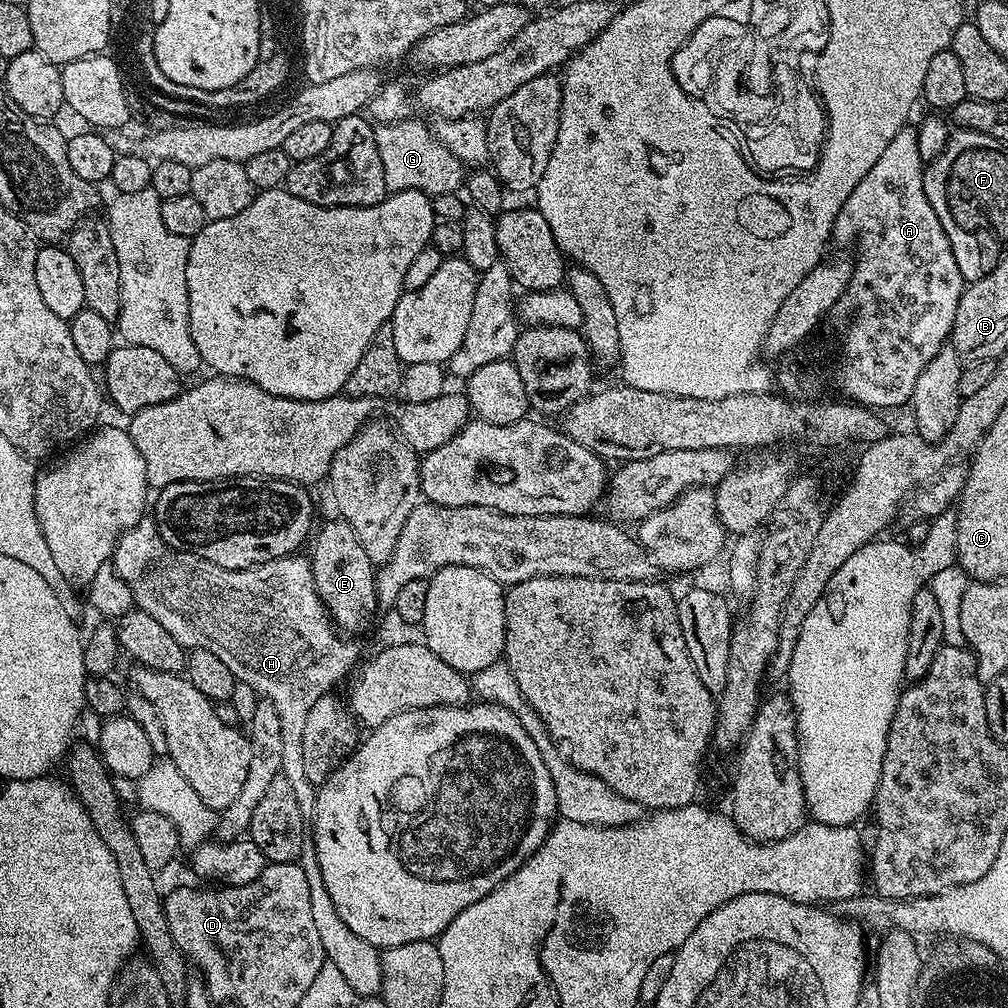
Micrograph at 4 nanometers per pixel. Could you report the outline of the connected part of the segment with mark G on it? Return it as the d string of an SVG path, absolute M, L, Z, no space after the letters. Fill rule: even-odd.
M412 119L382 122L375 127L375 141L378 143L383 178L386 179L388 190L393 193L418 189L434 198L442 194L457 193L466 180L465 165L450 154L450 150L446 150L430 128L427 129L422 123Z

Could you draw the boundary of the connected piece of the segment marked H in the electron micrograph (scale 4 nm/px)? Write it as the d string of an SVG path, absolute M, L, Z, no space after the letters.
M152 518L140 520L130 530L126 530L120 535L120 541L116 543L116 549L112 551L110 563L116 569L117 575L125 580L126 586L132 591L135 607L141 608L143 612L154 618L158 618L158 622L162 624L163 629L171 637L176 638L185 650L205 648L211 650L214 654L218 654L218 658L222 658L222 662L226 662L226 666L230 666L230 670L236 675L237 681L248 683L260 698L269 700L274 706L274 710L278 710L278 718L281 719L282 725L282 766L280 767L280 775L286 778L286 782L290 782L290 790L294 790L294 798L298 798L298 810L302 814L302 818L306 822L315 821L318 788L317 785L310 782L310 778L306 778L306 766L302 762L302 733L306 731L306 718L310 714L314 702L327 695L332 690L331 687L338 683L344 675L347 677L357 667L358 659L356 660L355 646L348 641L351 639L345 638L337 631L331 616L328 615L327 608L320 601L320 595L316 592L311 563L305 557L303 560L300 554L293 554L284 556L281 560L271 560L265 564L258 564L254 568L223 568L206 558L196 555L194 552L180 552L178 549L170 547L162 538L155 519Z

